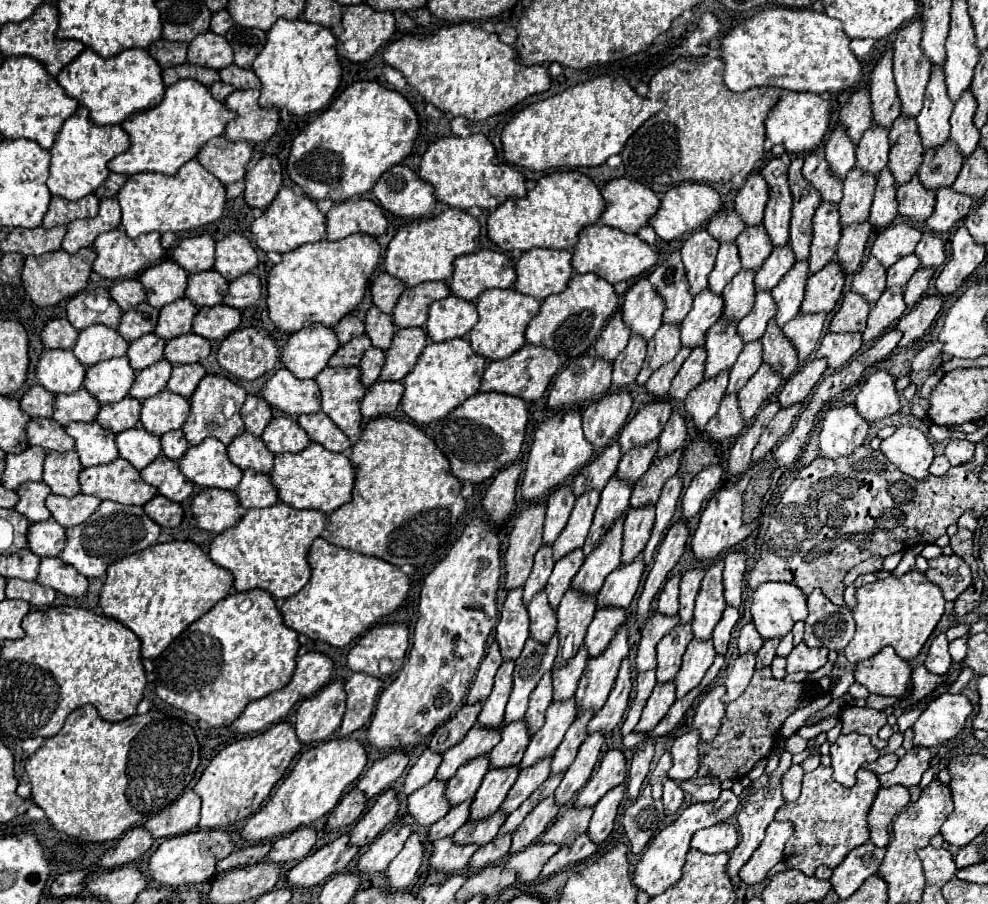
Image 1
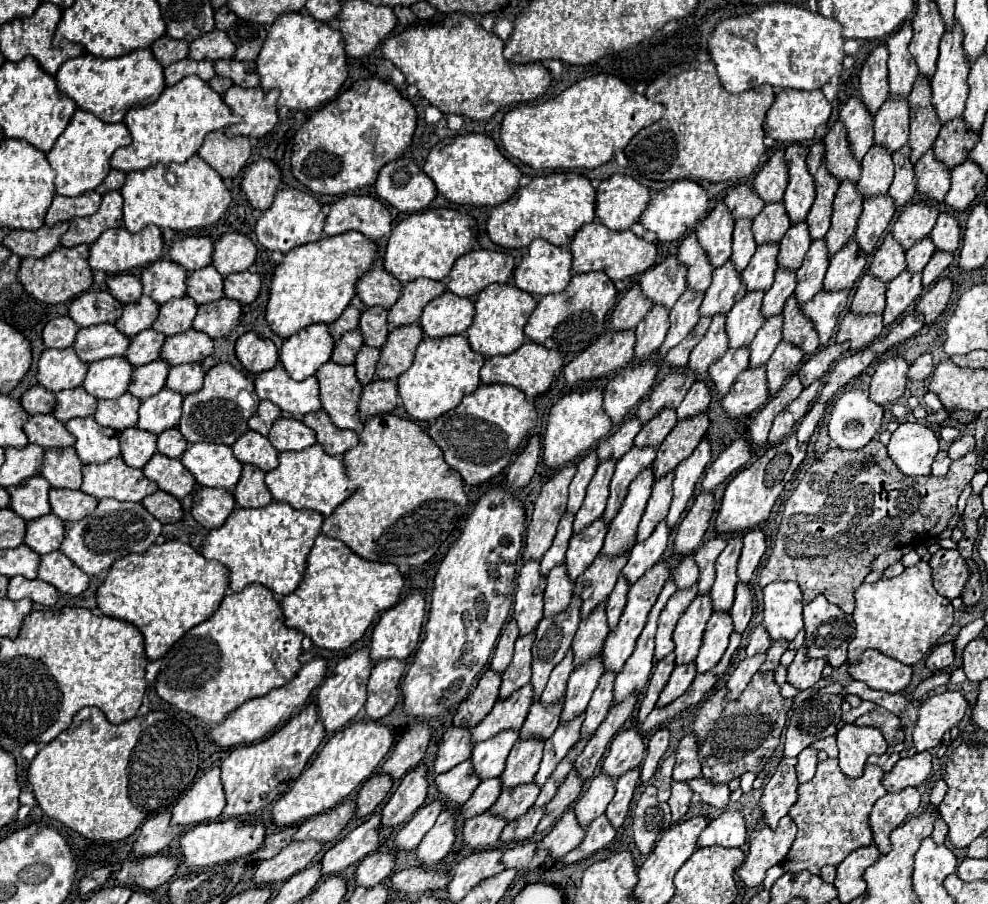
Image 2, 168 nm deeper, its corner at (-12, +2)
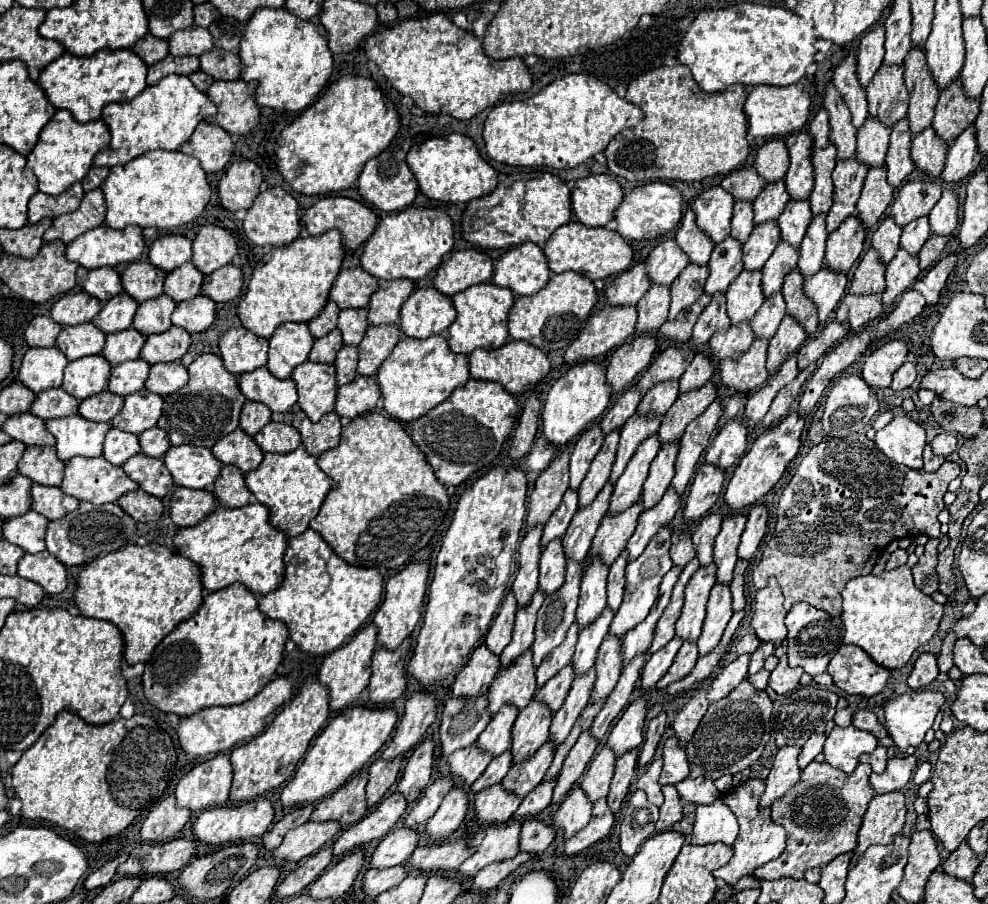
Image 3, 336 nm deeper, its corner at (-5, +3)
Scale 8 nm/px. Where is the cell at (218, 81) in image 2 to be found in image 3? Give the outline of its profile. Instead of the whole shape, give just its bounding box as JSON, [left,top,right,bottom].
[189,70,213,92]

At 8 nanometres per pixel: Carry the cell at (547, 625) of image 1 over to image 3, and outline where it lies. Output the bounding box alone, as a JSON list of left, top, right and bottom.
[539,538,565,594]

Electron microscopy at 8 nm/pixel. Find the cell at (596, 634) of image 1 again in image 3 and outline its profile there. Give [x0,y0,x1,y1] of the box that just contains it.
[607,550,627,612]

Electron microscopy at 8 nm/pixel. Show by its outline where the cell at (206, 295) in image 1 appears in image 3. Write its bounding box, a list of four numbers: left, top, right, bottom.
[163,262,203,302]

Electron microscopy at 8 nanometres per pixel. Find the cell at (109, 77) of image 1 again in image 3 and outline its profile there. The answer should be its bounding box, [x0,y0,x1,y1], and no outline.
[37,50,147,122]

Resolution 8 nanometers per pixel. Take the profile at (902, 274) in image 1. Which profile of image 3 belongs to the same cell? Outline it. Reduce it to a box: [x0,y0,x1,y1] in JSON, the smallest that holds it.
[901,216,931,254]

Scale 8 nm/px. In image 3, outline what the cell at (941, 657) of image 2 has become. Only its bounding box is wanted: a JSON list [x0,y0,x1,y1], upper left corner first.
[907,654,937,690]

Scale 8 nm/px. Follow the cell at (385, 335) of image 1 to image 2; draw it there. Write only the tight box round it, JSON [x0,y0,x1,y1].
[360,307,390,347]

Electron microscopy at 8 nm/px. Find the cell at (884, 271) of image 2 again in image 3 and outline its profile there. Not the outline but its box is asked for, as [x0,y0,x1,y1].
[873,216,901,264]

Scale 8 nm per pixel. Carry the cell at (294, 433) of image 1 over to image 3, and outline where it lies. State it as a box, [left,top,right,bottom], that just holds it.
[253,422,301,454]

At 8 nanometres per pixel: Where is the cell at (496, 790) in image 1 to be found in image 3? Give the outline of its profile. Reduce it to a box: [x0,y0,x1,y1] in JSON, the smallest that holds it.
[513,698,551,762]

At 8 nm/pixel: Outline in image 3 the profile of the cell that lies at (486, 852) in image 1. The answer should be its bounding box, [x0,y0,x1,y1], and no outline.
[515,778,557,820]

